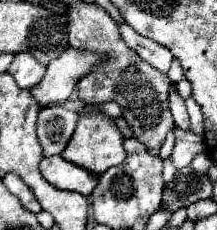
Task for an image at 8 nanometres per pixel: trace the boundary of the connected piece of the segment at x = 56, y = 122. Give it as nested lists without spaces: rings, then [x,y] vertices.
[[[49,105],[39,111],[37,137],[43,147],[43,155],[51,157],[65,149],[77,123],[77,113],[65,109],[63,105]]]

